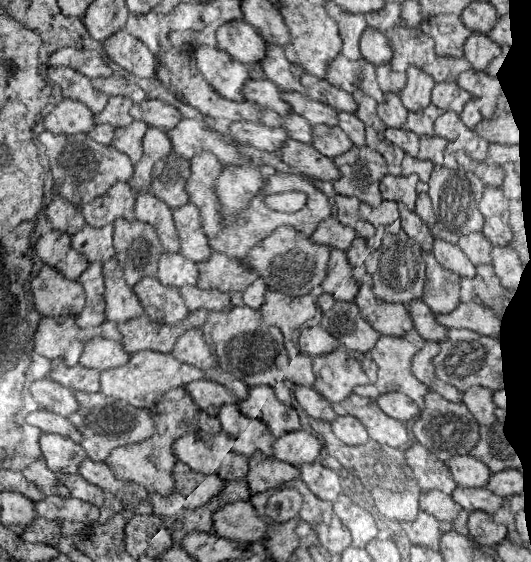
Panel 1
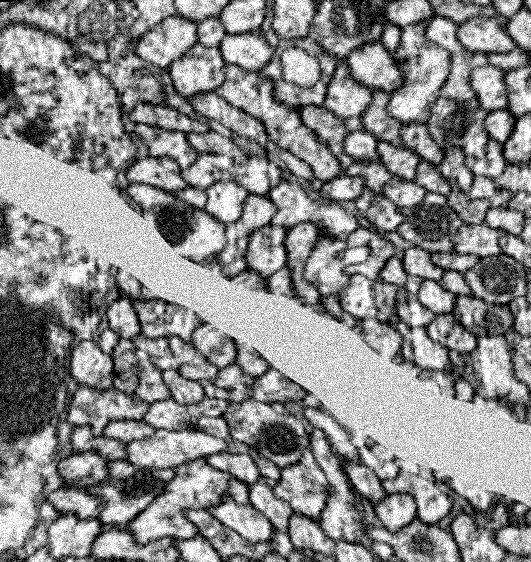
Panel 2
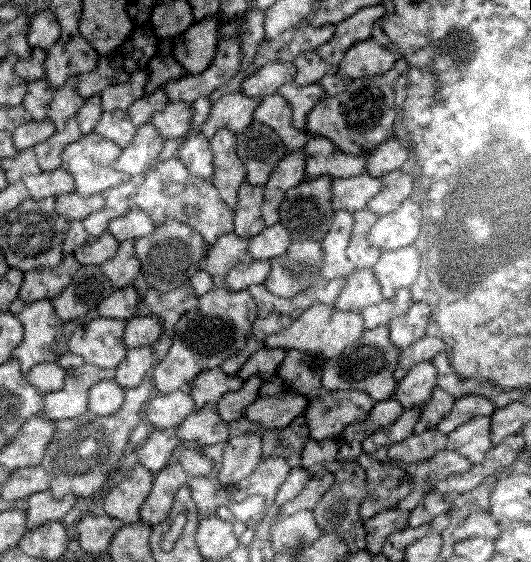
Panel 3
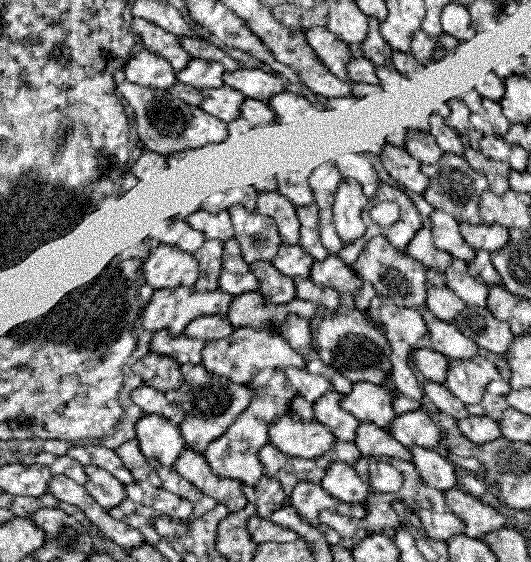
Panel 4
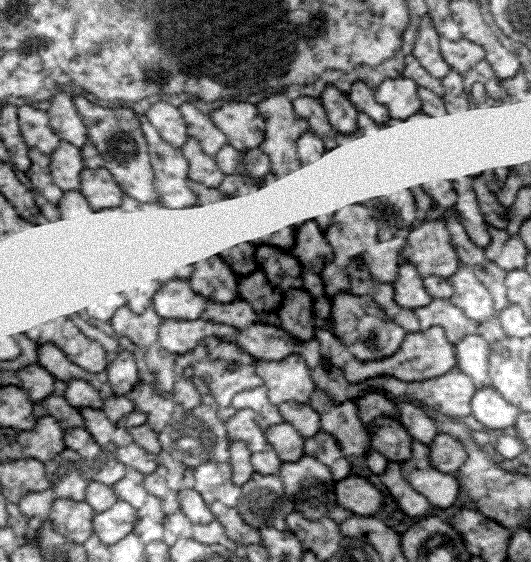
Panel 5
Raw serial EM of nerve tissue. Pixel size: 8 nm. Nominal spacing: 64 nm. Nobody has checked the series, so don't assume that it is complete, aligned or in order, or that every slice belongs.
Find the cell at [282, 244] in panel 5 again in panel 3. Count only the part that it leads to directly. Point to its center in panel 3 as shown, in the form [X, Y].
[336, 266]

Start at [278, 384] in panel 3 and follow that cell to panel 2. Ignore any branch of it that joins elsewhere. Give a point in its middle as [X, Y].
[237, 489]

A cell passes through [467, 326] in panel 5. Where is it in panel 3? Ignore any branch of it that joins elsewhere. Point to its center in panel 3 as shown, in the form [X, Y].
[231, 406]

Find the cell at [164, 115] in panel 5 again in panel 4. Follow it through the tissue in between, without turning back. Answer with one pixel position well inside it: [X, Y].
[151, 170]

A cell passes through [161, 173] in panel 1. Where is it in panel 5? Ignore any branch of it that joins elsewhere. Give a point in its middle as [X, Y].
[174, 298]

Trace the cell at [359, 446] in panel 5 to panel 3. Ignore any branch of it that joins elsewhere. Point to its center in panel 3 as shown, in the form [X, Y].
[124, 303]

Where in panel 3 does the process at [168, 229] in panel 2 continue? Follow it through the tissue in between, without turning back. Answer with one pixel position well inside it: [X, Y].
[356, 120]

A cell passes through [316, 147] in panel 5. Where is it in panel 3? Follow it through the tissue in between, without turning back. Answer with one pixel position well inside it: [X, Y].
[364, 290]

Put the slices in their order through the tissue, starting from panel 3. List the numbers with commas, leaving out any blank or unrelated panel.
3, 1, 4, 2, 5

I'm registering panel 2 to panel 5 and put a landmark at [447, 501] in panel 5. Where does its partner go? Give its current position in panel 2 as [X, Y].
[442, 511]

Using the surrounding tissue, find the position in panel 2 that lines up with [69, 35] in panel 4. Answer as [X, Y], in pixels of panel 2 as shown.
[62, 144]

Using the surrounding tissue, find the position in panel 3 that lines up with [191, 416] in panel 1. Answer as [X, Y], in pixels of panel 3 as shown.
[284, 378]

